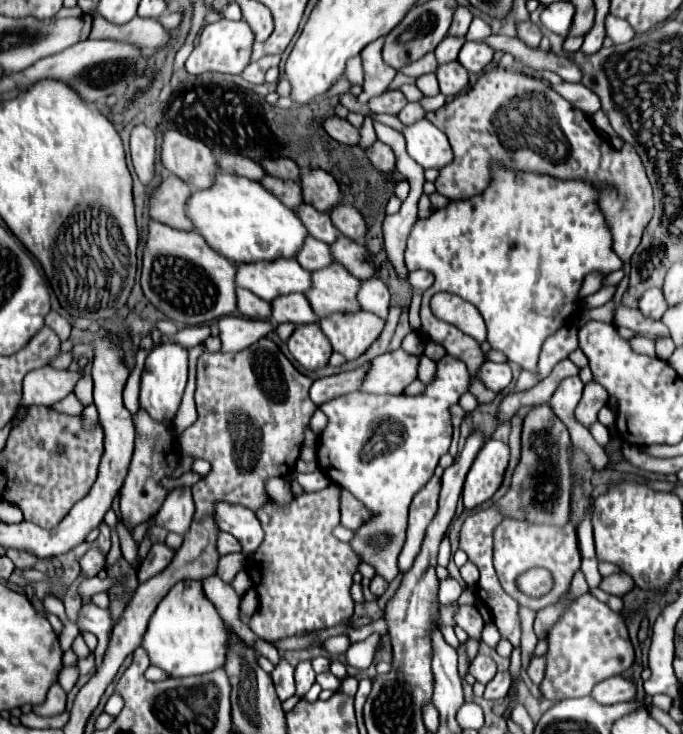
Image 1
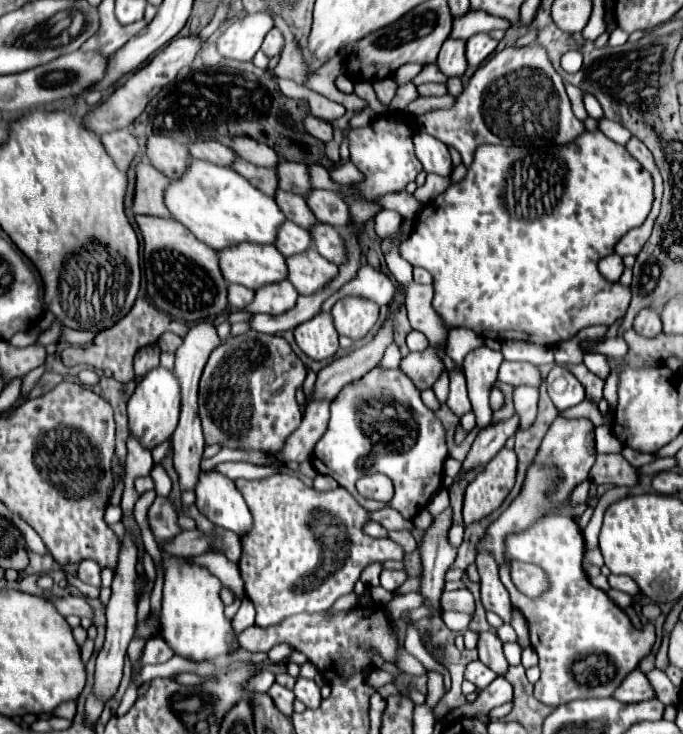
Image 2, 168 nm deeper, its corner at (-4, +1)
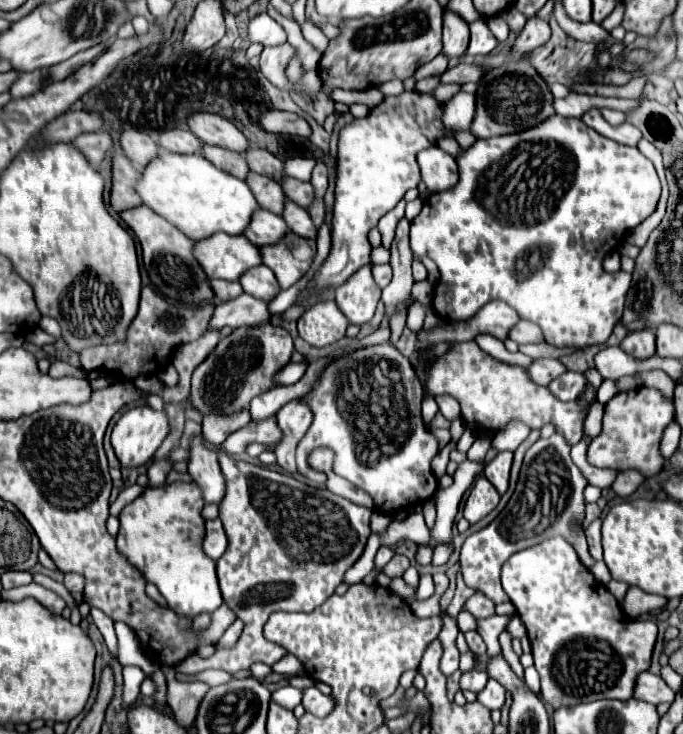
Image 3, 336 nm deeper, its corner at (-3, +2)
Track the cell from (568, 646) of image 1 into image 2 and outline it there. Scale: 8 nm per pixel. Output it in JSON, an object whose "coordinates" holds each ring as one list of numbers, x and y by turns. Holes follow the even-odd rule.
{"coordinates":[[546,517,528,531,510,535,506,539,506,549,510,559,538,565,550,582,548,591,530,599,512,583,508,565,500,567,500,581,508,589,512,605,524,615,530,629,532,649,538,653,538,667,542,675,534,685,534,697,550,707,558,707,576,699,612,697,626,675,632,673,652,651,656,641,654,625,646,623,642,629,636,629,628,615,602,589,588,581,582,569,584,537,572,517],[584,655,606,655,608,663,592,663,592,677,576,675,574,663]]}

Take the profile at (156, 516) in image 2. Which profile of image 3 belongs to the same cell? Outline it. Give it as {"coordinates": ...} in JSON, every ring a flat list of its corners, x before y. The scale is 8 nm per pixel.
{"coordinates":[[173,482,165,488,147,488,119,514,121,520,121,528,117,534,119,550,127,556,127,560,133,566,137,566,145,574,147,582,153,582,159,588,169,608,183,618,195,618,205,612,213,614,223,604,223,596,215,574,215,562,207,558,201,550,201,540,205,534,205,520,201,518,203,506,205,506,203,496,193,482]]}

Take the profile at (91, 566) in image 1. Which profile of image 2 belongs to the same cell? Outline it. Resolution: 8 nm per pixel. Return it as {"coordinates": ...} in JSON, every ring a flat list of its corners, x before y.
{"coordinates":[[82,561,78,565,78,573,76,577,88,585,100,585,100,565,94,561]]}

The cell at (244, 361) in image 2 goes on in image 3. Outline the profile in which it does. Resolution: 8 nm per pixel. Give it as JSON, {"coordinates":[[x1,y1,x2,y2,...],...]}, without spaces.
{"coordinates":[[241,326,237,330,233,330,227,338,221,338,219,344,215,346,215,350,195,368,193,378,191,378,191,404,197,412,201,412,201,416,233,416,239,414,241,410,249,410,249,402,255,396,261,396,263,392,273,390,277,384,273,382,275,374,287,366,291,362,295,348,293,348,293,340,289,336,287,330,283,330,281,326]]}

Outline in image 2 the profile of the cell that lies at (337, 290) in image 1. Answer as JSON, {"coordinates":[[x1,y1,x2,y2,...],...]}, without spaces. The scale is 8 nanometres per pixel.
{"coordinates":[[306,249,286,259,288,265,288,281,296,287,300,295,310,295,316,289,324,287,336,273,338,267,328,259,320,257,316,249]]}

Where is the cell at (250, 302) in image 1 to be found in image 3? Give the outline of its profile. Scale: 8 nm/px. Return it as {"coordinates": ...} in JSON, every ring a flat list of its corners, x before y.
{"coordinates":[[211,280,211,286,213,286,213,292,215,292,215,298,219,298,221,302,233,300,235,296,241,296,241,294,243,294,243,288,241,288,241,284,239,284,239,282]]}

